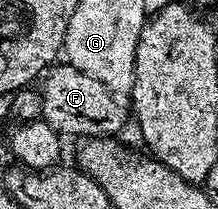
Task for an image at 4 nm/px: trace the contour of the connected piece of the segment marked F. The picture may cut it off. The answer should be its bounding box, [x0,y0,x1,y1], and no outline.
[40,64,128,139]

